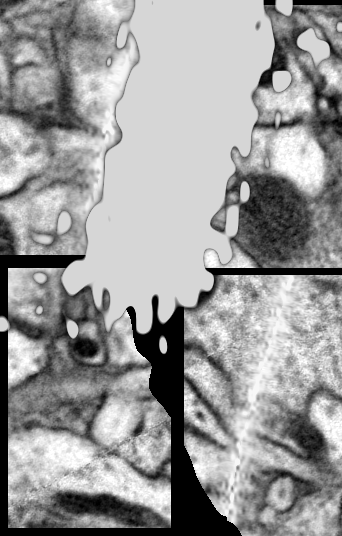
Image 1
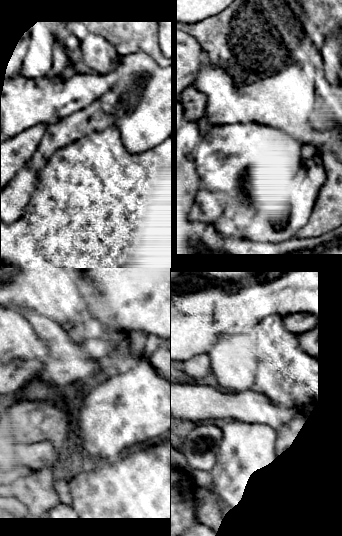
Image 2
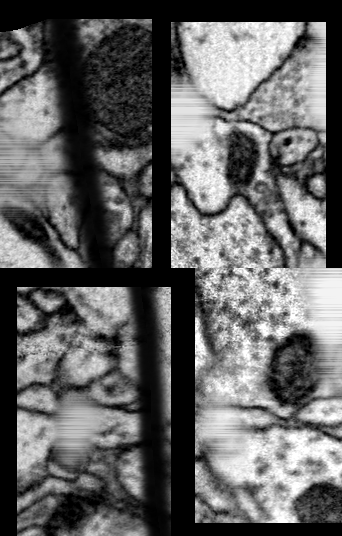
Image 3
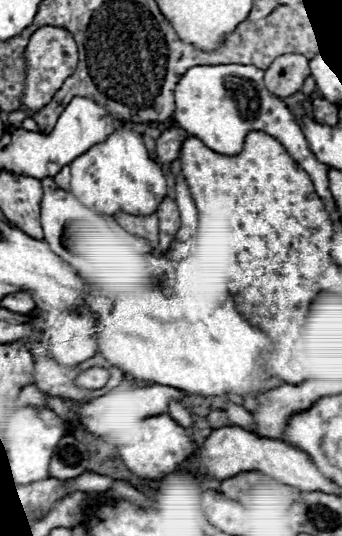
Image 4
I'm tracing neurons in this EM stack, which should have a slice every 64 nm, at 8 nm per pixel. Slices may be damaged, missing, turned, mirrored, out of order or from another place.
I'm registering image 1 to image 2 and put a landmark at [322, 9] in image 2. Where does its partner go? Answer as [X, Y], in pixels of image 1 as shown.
[329, 244]

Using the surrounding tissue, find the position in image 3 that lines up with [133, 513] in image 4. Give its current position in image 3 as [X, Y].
[116, 532]

